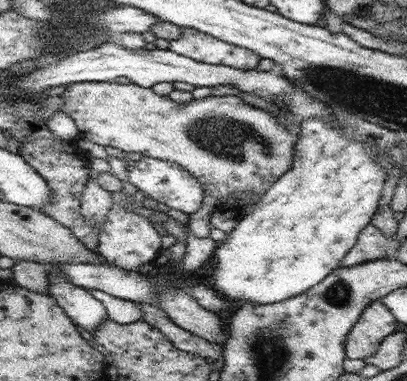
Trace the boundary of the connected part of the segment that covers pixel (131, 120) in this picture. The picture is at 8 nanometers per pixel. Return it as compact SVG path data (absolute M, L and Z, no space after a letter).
M74 82L72 86L58 90L58 94L66 100L58 112L72 118L80 134L88 136L94 144L120 148L124 154L138 152L148 158L180 164L200 182L204 196L214 198L216 202L222 198L236 198L224 206L236 212L248 212L260 198L264 198L264 192L292 168L294 162L298 134L290 134L290 130L280 126L268 112L242 102L238 96L206 96L202 100L178 104L168 96L154 94L150 88L114 82Z

